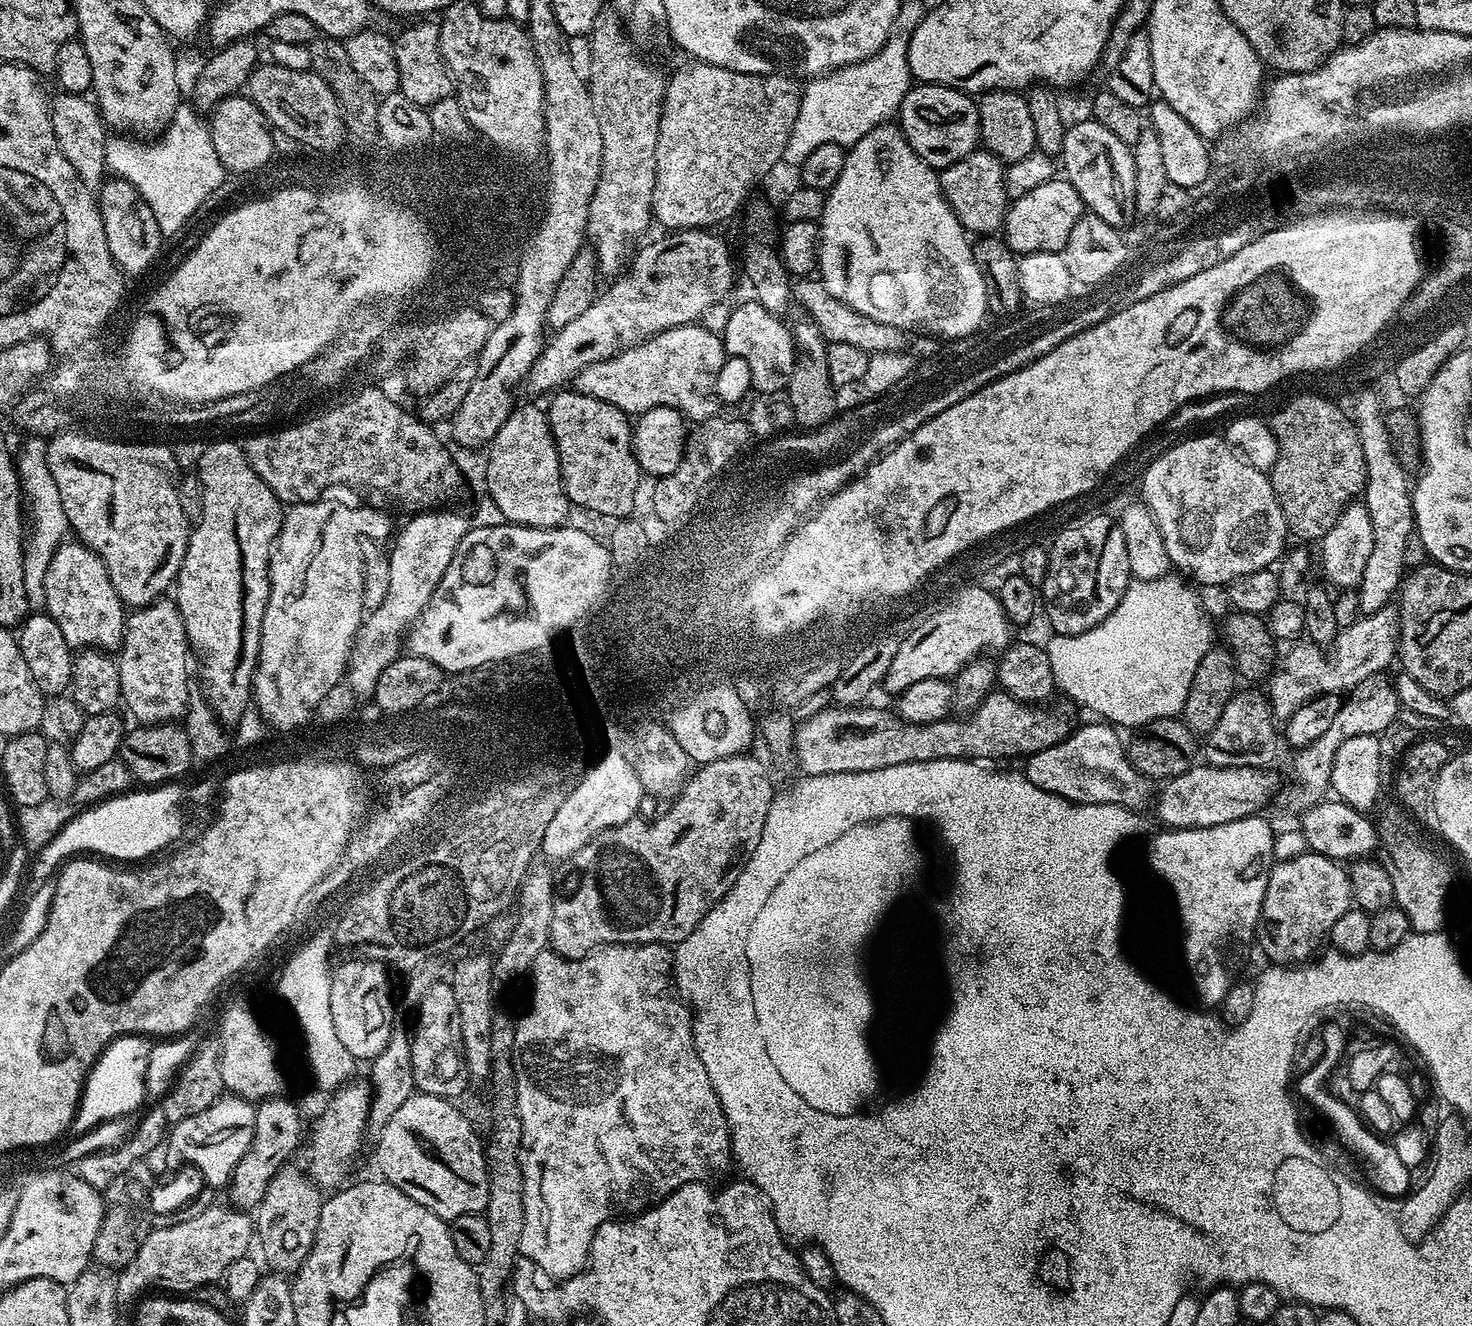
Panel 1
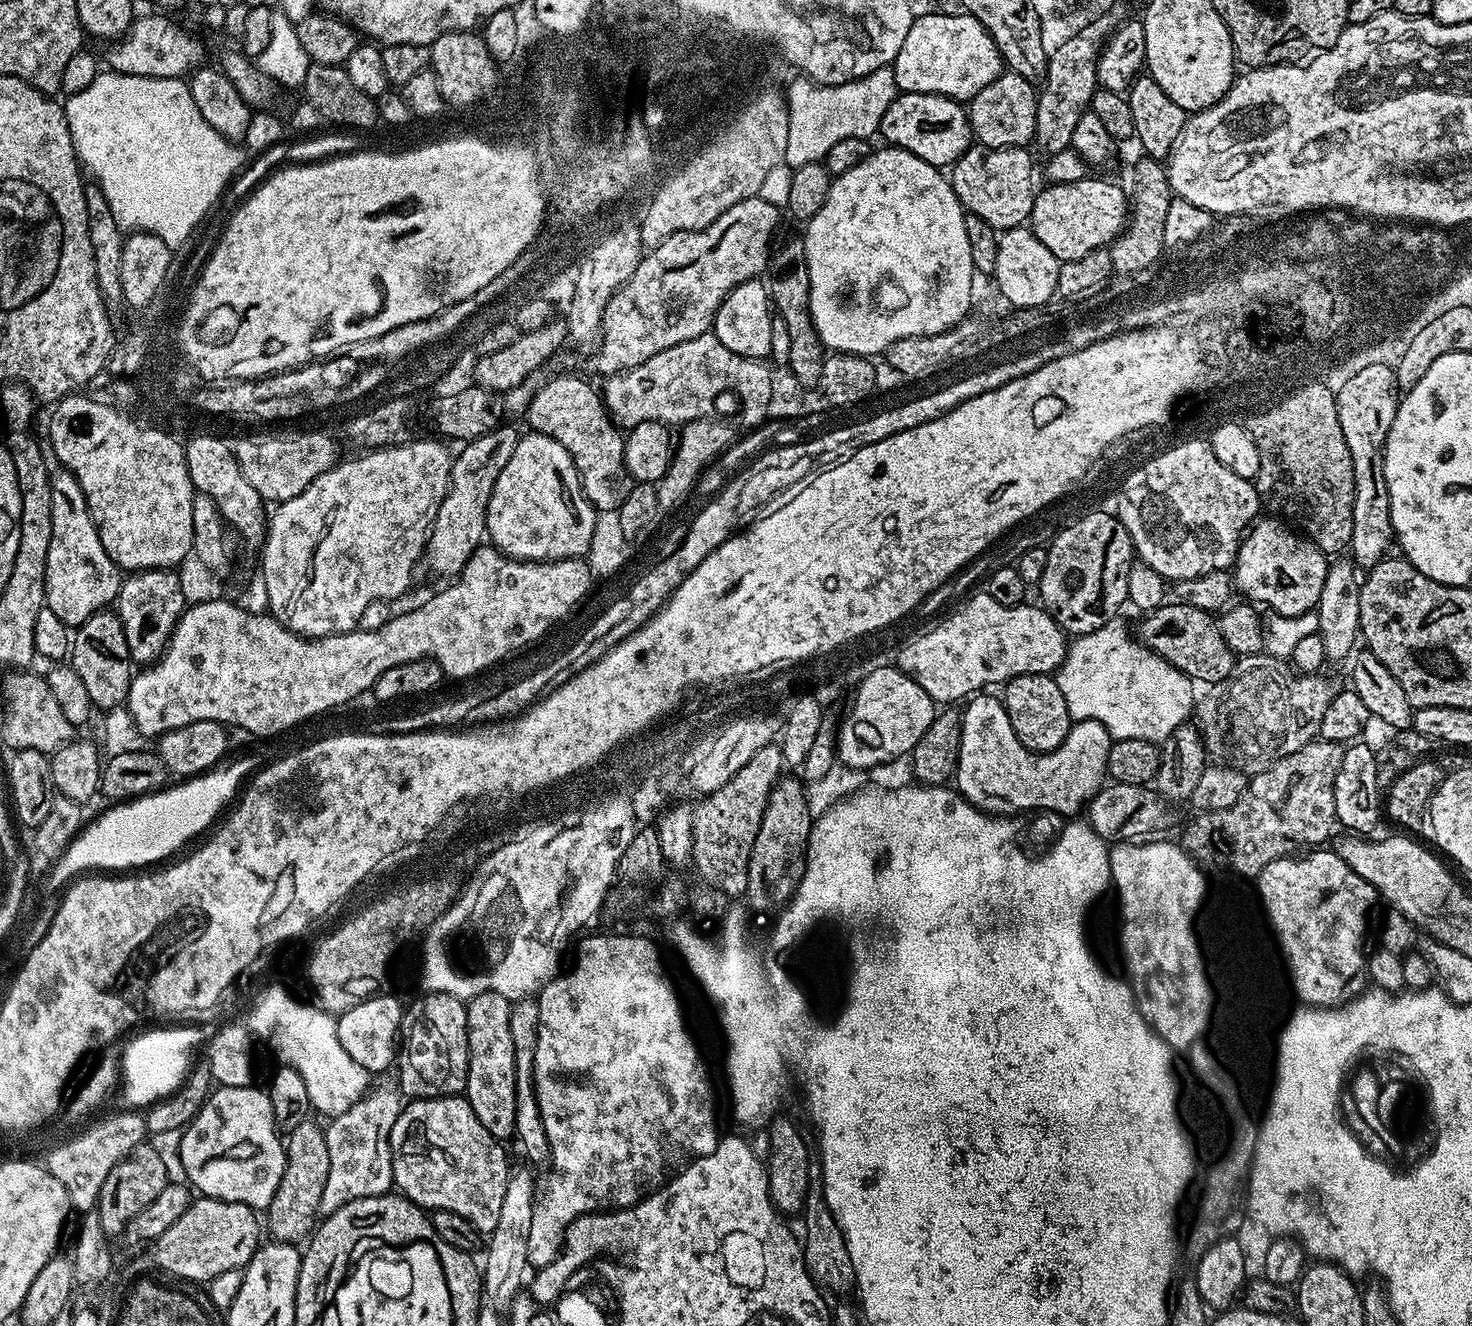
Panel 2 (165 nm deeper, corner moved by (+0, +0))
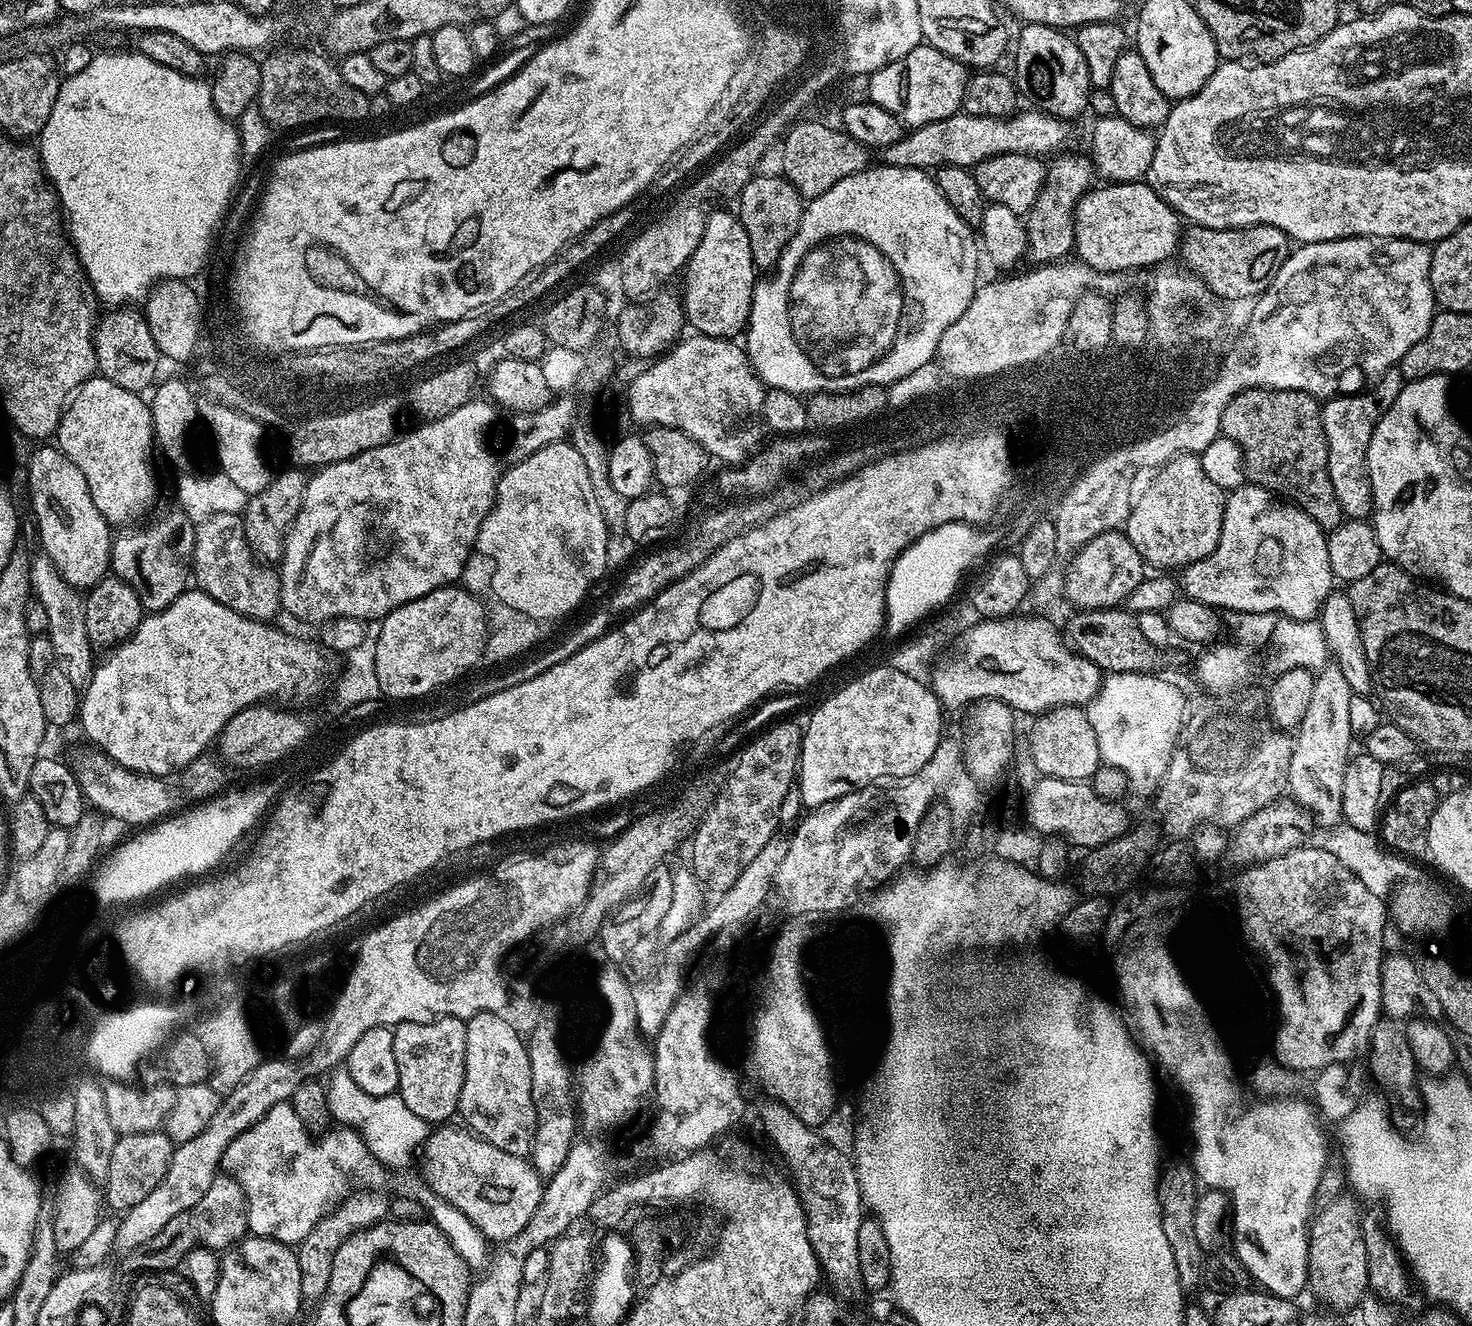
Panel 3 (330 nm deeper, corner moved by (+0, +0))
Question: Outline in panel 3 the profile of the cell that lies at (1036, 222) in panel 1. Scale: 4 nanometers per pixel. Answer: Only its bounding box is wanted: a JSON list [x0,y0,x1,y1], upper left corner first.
[1074,182,1182,272]

